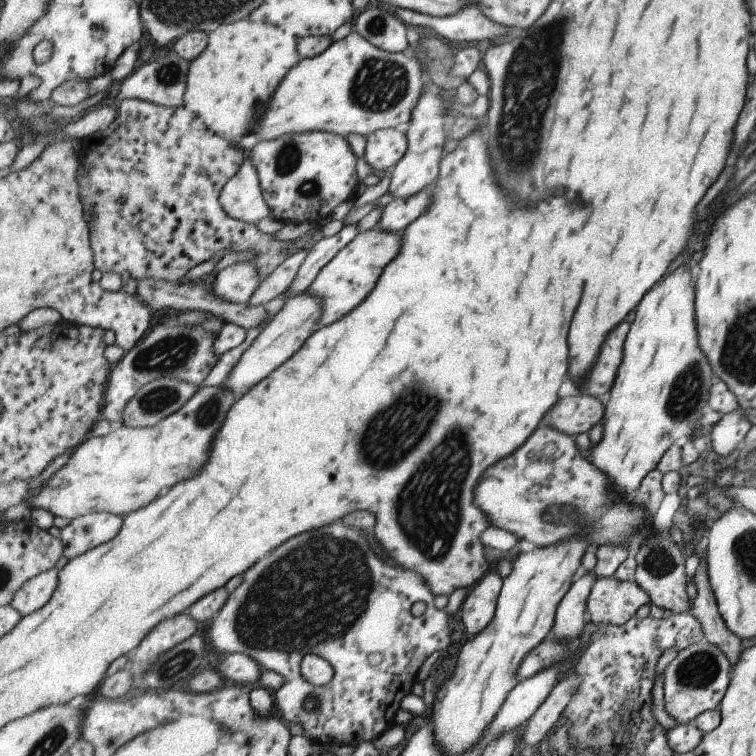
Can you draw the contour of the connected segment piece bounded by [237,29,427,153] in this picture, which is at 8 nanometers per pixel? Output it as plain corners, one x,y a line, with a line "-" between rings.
353,29
346,37
335,41
326,51
315,58
302,59
291,70
291,76
283,80
271,97
269,108
262,119
254,126
252,134
239,140
238,146
246,153
261,141
272,141
283,135
294,135
313,131
327,131
338,135
362,134
365,138
381,129
394,129
407,124
413,118
414,108
418,106
426,86
426,70
416,59
407,54
392,53
377,48
359,31

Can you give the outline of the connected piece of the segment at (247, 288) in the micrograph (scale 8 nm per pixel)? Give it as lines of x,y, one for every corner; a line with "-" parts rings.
251,262
234,263
219,271
211,283
214,293
230,303
244,304
251,300
261,282

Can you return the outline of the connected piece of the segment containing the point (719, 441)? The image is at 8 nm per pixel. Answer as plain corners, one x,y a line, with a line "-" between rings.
737,408
725,413
712,427
711,444
717,454
727,456
736,446
741,446
739,441
741,442
752,426
743,411
745,409

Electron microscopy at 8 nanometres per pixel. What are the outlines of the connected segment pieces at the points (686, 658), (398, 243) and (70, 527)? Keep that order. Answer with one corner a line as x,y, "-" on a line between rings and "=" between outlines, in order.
706,638
683,649
666,666
663,676
664,708
679,725
688,725
705,711
719,709
730,684
731,664
723,649
=
376,226
361,231
353,242
332,258
307,290
308,293
319,297
324,302
324,315
320,324
327,326
351,314
375,290
387,265
391,264
402,251
403,241
403,234
386,231
=
110,512
91,513
70,523
62,529
61,540
68,560
77,558
99,544
113,540
124,525
124,517

